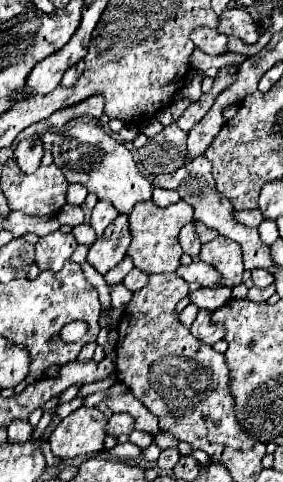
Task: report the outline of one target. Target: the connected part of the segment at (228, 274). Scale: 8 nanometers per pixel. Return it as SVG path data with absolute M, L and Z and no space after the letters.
M218 235L216 239L202 245L200 259L204 263L214 265L222 273L222 277L224 277L222 285L234 287L242 281L242 273L244 273L242 251L236 241L230 241L224 235Z

